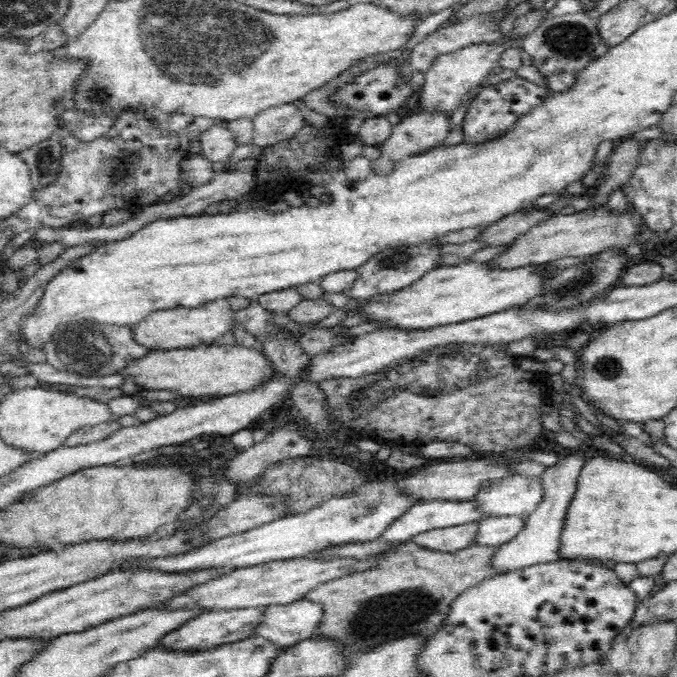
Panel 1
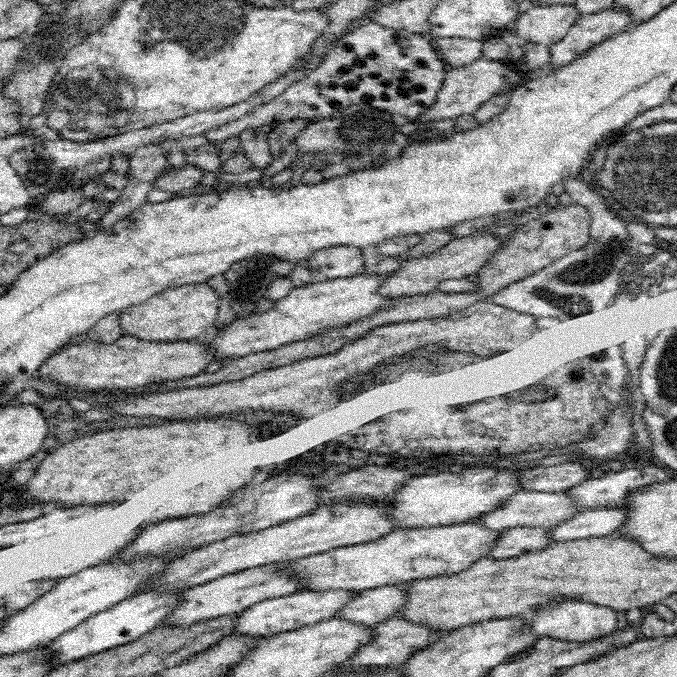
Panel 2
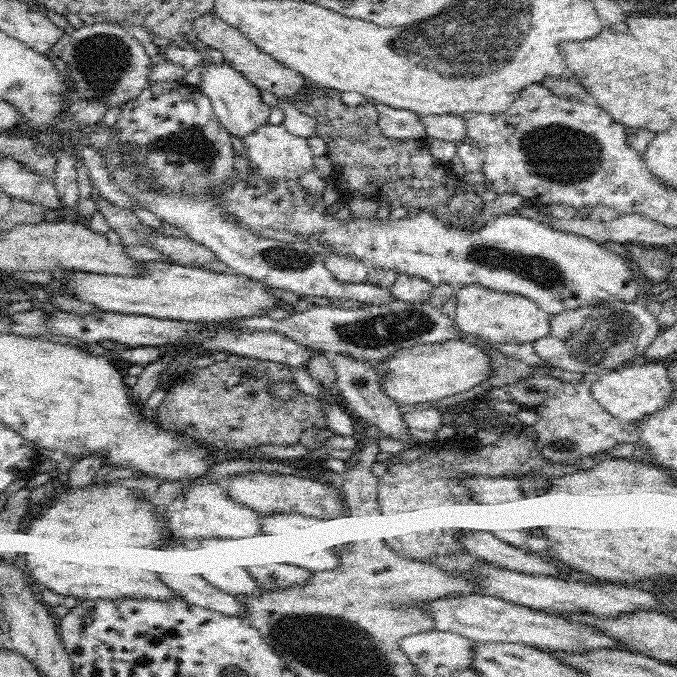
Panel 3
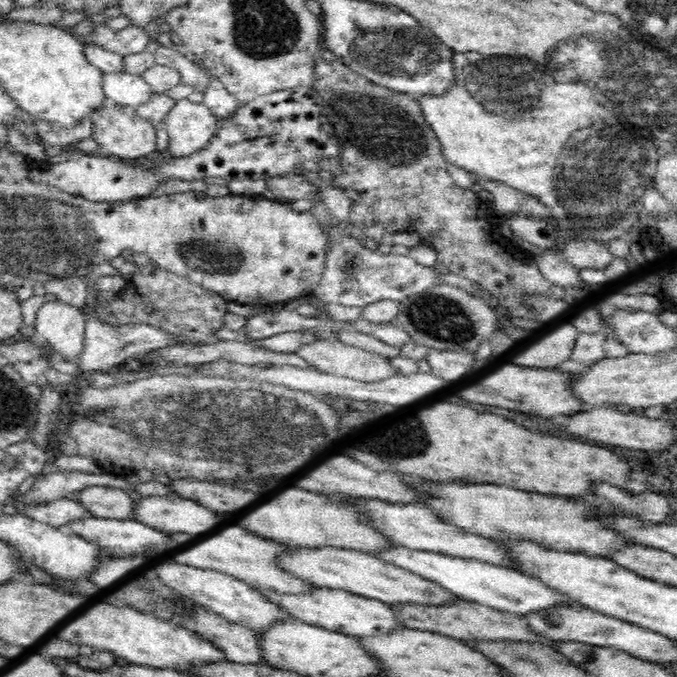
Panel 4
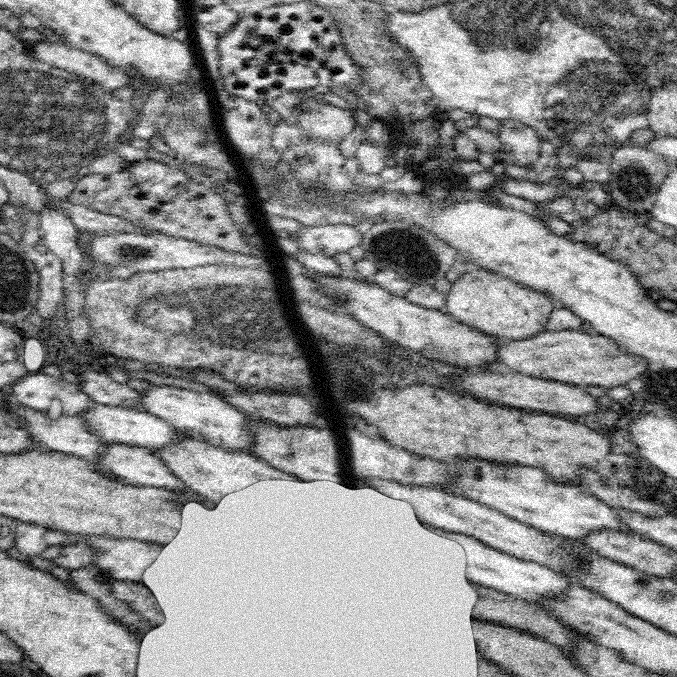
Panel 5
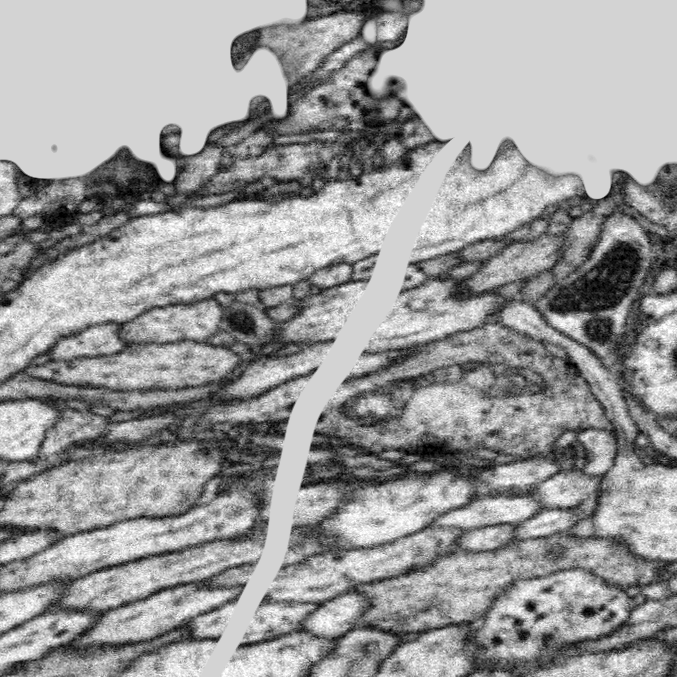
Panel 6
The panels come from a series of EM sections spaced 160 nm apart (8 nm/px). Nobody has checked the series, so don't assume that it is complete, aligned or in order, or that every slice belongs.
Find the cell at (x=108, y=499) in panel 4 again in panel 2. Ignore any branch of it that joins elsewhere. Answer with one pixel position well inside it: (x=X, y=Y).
(x=555, y=478)

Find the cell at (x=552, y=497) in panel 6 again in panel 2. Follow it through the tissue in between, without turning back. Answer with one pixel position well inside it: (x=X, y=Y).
(x=603, y=493)

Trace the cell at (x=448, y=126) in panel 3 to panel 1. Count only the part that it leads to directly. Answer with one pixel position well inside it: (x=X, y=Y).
(x=218, y=144)

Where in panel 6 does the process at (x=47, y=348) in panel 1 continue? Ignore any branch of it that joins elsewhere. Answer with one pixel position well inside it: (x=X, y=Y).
(x=100, y=340)

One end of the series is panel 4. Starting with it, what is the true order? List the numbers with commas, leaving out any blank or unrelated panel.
4, 5, 2, 6, 1, 3

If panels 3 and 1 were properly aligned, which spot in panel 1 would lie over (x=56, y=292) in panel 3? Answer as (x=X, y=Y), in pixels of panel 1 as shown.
(x=628, y=267)

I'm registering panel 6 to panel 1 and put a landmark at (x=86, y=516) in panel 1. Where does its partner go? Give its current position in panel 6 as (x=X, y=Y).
(x=79, y=513)

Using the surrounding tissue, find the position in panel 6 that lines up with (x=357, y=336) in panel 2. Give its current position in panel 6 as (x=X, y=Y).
(x=376, y=355)

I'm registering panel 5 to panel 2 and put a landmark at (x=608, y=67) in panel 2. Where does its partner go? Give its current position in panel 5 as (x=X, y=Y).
(x=109, y=16)

